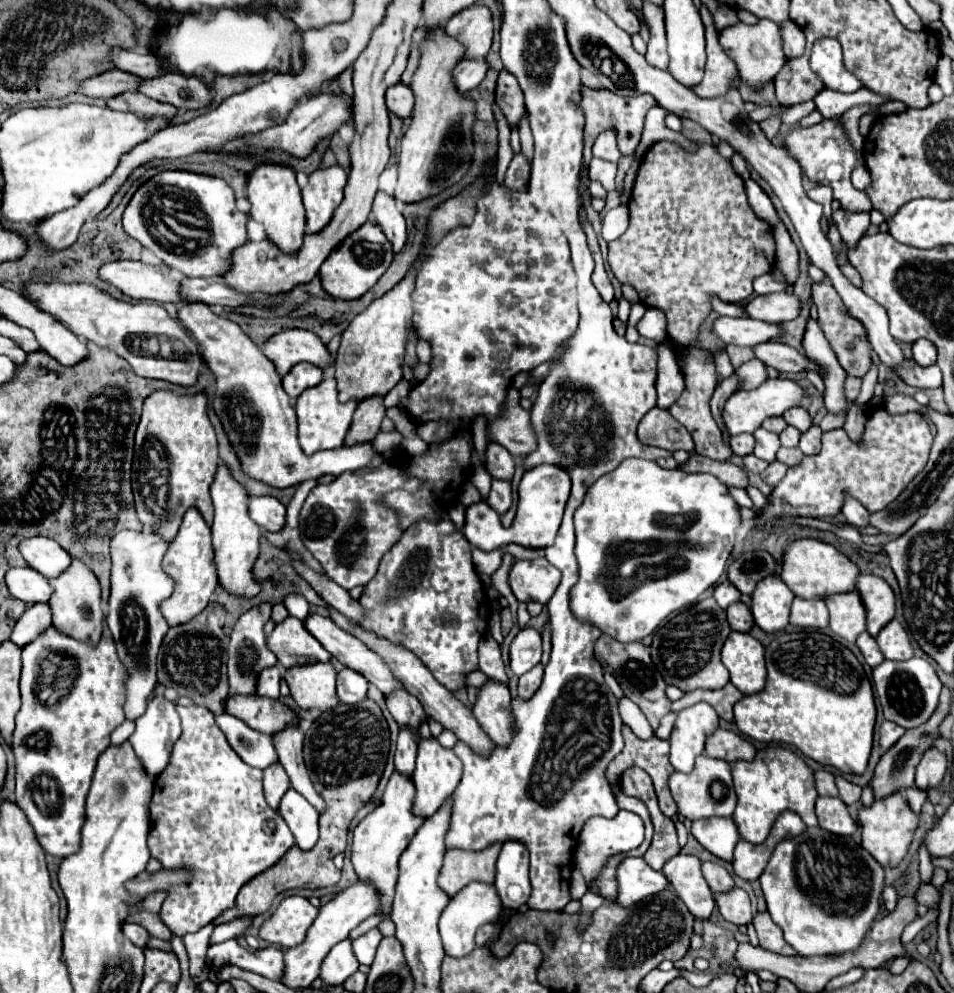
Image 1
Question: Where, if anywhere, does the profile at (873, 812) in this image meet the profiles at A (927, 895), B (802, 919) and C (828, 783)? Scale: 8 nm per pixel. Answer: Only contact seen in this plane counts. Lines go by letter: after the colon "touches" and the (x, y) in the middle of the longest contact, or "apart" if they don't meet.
A: apart
B: touches (872, 856)
C: apart

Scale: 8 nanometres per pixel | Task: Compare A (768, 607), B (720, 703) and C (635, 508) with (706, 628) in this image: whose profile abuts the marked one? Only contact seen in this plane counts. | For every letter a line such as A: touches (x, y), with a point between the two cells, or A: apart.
A: apart
B: touches (707, 688)
C: touches (657, 627)

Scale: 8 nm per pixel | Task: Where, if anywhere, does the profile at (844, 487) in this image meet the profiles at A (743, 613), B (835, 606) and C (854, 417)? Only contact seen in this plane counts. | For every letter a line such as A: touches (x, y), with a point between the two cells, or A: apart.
A: apart
B: apart
C: touches (862, 431)

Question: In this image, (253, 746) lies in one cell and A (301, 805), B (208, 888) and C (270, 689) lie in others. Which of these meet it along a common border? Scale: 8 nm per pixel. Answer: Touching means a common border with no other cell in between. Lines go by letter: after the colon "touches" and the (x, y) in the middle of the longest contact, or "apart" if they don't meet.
A: apart
B: touches (232, 747)
C: apart

